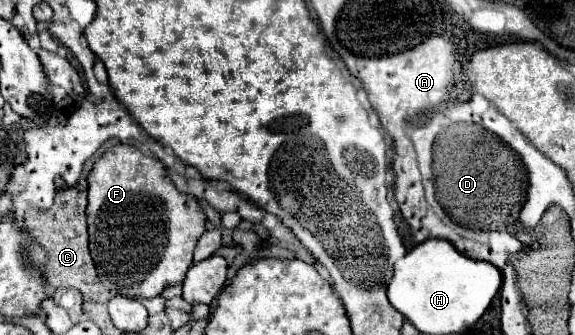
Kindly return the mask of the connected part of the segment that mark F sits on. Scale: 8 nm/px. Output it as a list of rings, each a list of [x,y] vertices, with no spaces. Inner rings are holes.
[[[115,145],[95,161],[89,177],[89,249],[101,283],[115,295],[131,299],[157,297],[163,289],[181,285],[187,269],[193,265],[193,249],[205,233],[205,213],[197,199],[177,191],[165,165],[131,145]]]

